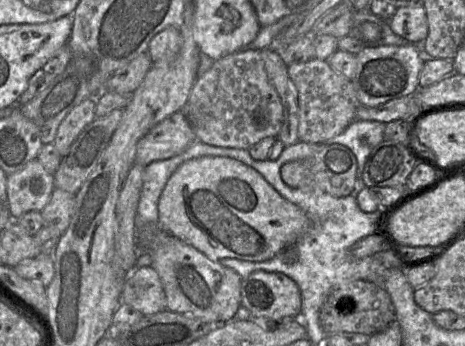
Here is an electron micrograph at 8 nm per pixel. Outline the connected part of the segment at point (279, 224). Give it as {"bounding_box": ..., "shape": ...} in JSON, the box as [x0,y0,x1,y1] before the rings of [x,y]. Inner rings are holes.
{"bounding_box":[158,156,307,262],"shape":[[[203,156],[187,160],[174,171],[167,181],[158,201],[158,222],[162,230],[191,245],[212,261],[219,261],[224,258],[234,258],[250,262],[268,261],[293,245],[307,227],[307,217],[302,209],[282,197],[254,168],[236,159],[218,156]]]}

